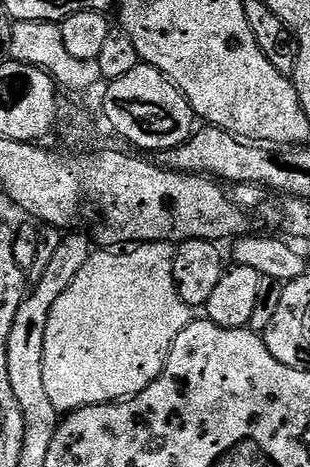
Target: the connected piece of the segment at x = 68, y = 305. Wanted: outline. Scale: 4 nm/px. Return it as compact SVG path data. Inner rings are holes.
M154 241L152 245L139 245L130 248L128 251L97 251L94 252L83 267L83 271L79 271L79 275L75 275L75 283L71 283L71 287L67 287L67 291L63 291L63 295L59 295L59 299L55 299L55 307L51 307L51 319L47 319L47 343L43 343L43 384L47 386L47 395L51 398L51 403L55 403L55 407L62 414L68 415L74 409L82 409L88 405L107 405L114 401L124 401L130 397L134 397L136 393L141 393L145 388L161 375L165 369L165 360L169 358L171 347L175 343L175 339L179 339L179 335L187 328L190 321L194 320L194 310L187 304L183 303L183 299L179 295L179 291L175 287L175 275L173 274L173 251L174 246L168 241Z

